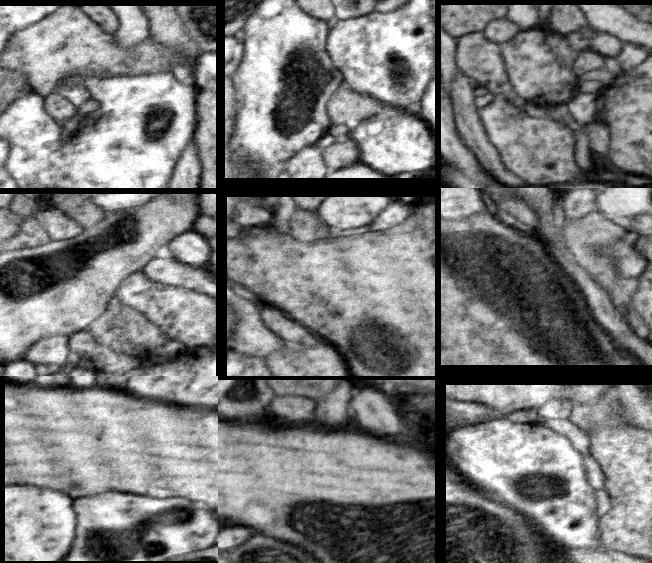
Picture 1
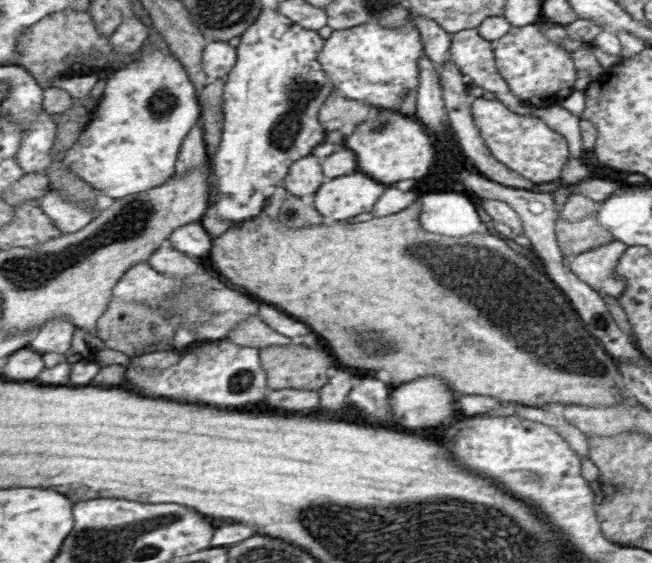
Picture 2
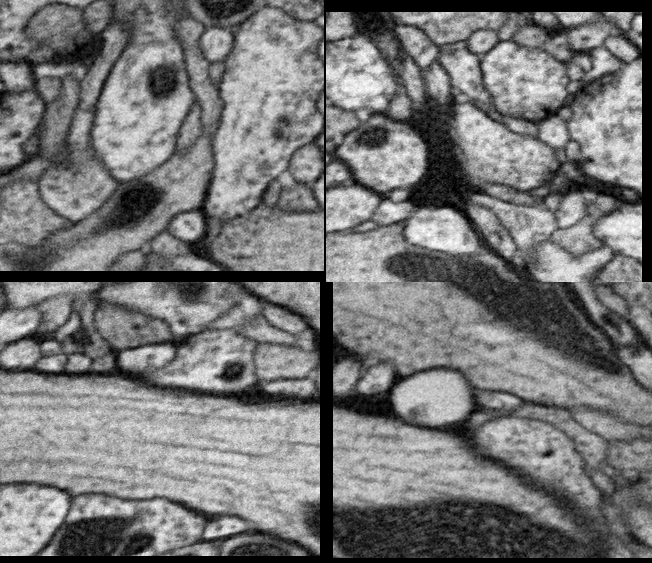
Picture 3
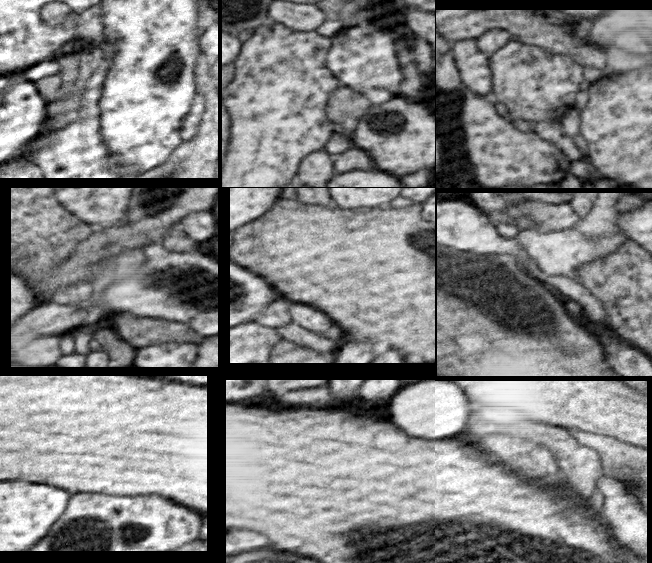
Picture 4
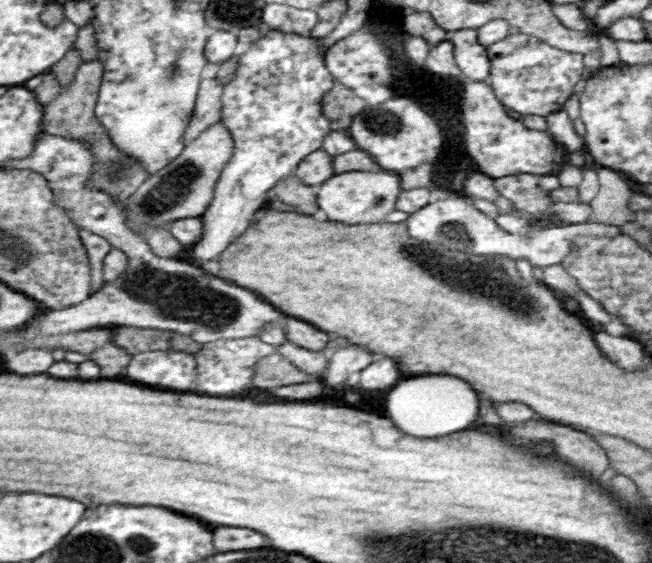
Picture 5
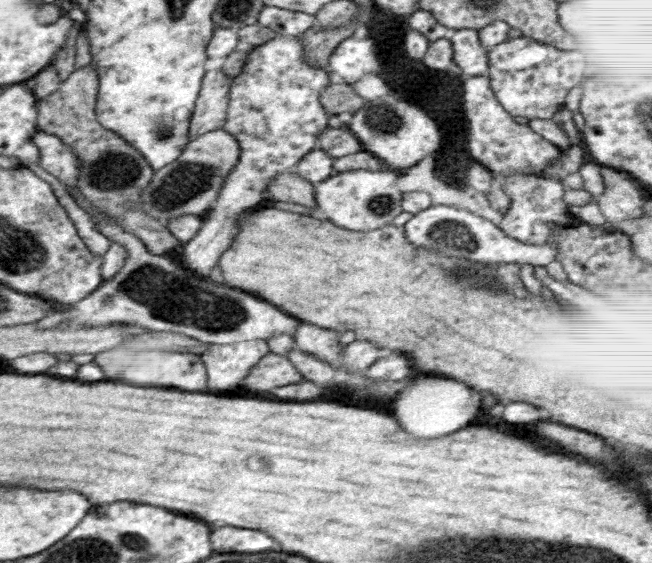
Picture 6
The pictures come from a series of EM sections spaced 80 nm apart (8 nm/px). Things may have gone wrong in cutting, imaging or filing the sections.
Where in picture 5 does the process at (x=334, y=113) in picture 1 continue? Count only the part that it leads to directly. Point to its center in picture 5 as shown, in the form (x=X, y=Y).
(x=340, y=101)

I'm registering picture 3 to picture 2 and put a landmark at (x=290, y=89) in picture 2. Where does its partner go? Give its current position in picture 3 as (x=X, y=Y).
(x=288, y=78)

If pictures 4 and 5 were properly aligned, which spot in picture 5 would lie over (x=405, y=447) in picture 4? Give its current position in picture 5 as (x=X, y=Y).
(x=397, y=443)

